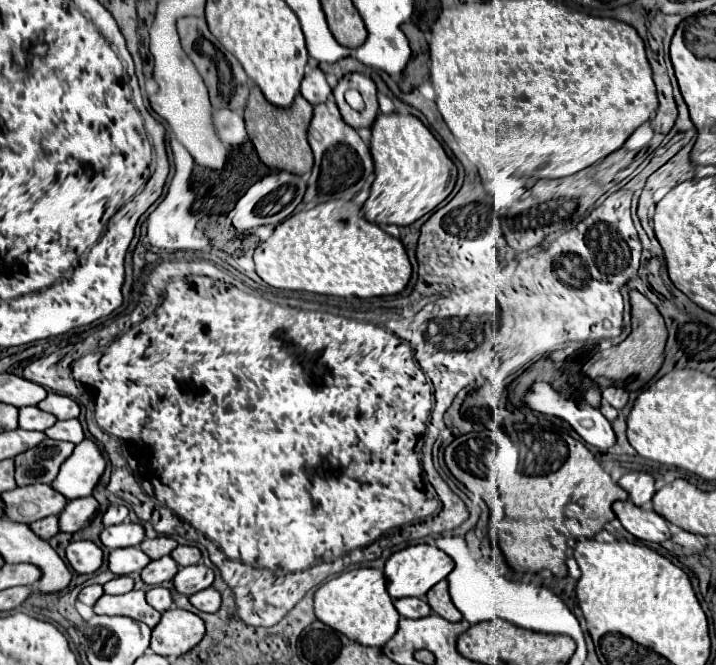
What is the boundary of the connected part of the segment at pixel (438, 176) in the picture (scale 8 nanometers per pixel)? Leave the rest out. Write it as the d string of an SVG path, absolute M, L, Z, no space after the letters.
M377 115L373 123L371 155L375 163L375 181L371 195L363 205L371 223L411 225L419 217L431 213L455 187L457 167L447 157L441 143L415 115Z

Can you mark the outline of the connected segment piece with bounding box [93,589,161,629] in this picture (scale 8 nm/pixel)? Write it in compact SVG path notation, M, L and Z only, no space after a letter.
M129 591L127 595L101 595L93 605L95 615L125 615L147 623L151 629L159 623L161 613L145 601L145 591Z

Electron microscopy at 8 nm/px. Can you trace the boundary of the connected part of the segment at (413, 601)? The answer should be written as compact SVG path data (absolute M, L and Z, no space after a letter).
M403 597L395 601L395 609L399 611L401 617L407 619L421 619L431 613L431 607L423 597Z

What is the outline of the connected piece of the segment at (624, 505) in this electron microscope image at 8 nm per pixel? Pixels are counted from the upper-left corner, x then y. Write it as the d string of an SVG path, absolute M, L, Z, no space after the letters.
M615 501L613 511L621 525L635 535L641 541L653 541L653 543L663 543L669 539L669 527L667 521L657 515L653 509L641 509L633 505L631 501Z

